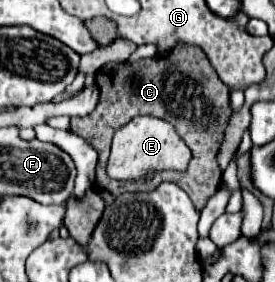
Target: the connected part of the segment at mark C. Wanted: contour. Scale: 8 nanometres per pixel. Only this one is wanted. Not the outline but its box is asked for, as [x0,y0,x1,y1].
[71,47,231,211]

